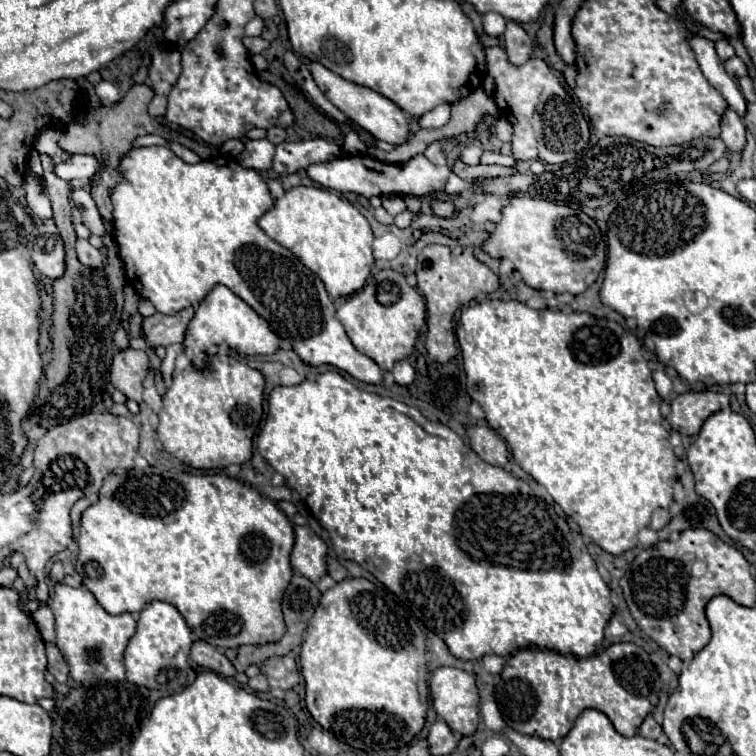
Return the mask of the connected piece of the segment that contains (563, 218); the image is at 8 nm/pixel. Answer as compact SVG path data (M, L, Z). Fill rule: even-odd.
M510 196L502 208L502 220L494 224L494 230L482 244L482 250L492 258L508 258L514 264L514 270L520 272L522 280L536 290L550 290L554 294L570 292L582 294L604 270L606 266L606 244L596 222L586 216L582 210L574 210L566 204L538 200L530 196Z

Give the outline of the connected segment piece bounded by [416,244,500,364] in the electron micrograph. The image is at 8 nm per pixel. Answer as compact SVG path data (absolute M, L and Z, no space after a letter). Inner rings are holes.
M430 244L418 256L416 266L418 278L418 292L426 300L426 320L428 320L428 334L426 334L426 350L434 362L448 362L456 356L456 334L452 328L454 312L460 306L466 306L476 294L490 294L498 290L498 276L482 262L478 262L470 248L464 246L440 246Z

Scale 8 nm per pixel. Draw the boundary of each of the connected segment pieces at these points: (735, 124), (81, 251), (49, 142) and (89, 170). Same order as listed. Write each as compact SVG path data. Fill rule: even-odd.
M730 106L724 110L720 126L722 126L720 138L724 140L726 148L732 152L740 152L746 144L746 128L744 128L742 118Z
M78 238L78 242L76 242L76 252L78 252L78 260L80 260L84 266L88 266L88 268L102 268L102 266L104 266L102 252L96 250L94 246L90 246L88 240Z
M54 126L44 128L44 130L38 134L36 150L38 150L38 152L44 152L44 154L48 154L48 156L60 156L62 150L58 148L58 138L60 138L60 128L54 128Z
M70 156L60 164L54 164L54 174L62 180L90 180L98 172L98 160L94 156Z

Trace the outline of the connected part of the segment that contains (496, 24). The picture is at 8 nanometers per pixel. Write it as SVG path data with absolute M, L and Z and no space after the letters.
M488 12L488 14L482 16L482 22L484 22L484 32L486 32L488 36L502 36L502 34L504 34L506 20L504 20L500 14Z

